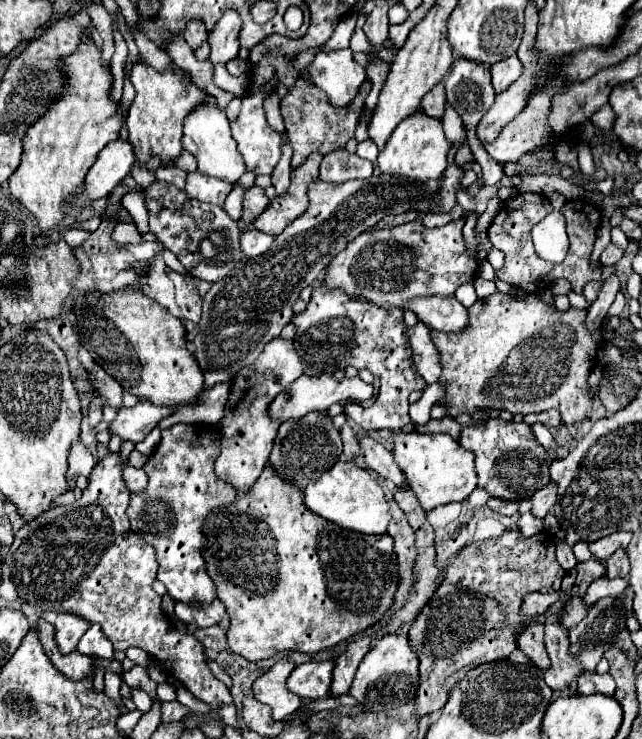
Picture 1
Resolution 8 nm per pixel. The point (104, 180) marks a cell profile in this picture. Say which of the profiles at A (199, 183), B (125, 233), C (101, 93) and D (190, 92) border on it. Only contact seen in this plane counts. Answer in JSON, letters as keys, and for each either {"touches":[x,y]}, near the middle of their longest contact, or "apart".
{"A":"apart","B":"apart","C":{"touches":[90,168]},"D":{"touches":[132,147]}}

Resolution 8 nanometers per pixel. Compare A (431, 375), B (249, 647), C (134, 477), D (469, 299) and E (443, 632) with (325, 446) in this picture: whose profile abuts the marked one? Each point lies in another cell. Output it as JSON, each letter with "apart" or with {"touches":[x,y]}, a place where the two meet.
{"A":"apart","B":{"touches":[281,478]},"C":"apart","D":"apart","E":"apart"}

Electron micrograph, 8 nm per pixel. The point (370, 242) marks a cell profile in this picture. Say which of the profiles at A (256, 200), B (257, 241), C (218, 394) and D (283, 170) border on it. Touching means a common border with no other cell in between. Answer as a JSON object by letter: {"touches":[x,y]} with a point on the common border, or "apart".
{"A":"apart","B":"apart","C":"apart","D":"apart"}

